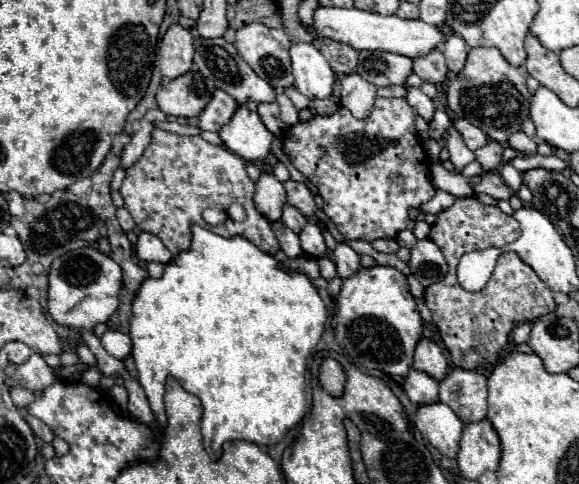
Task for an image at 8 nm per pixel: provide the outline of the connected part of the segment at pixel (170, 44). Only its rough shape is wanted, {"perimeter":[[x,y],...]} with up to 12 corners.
{"perimeter":[[173,24],[159,44],[161,74],[169,80],[193,66],[193,36]]}

